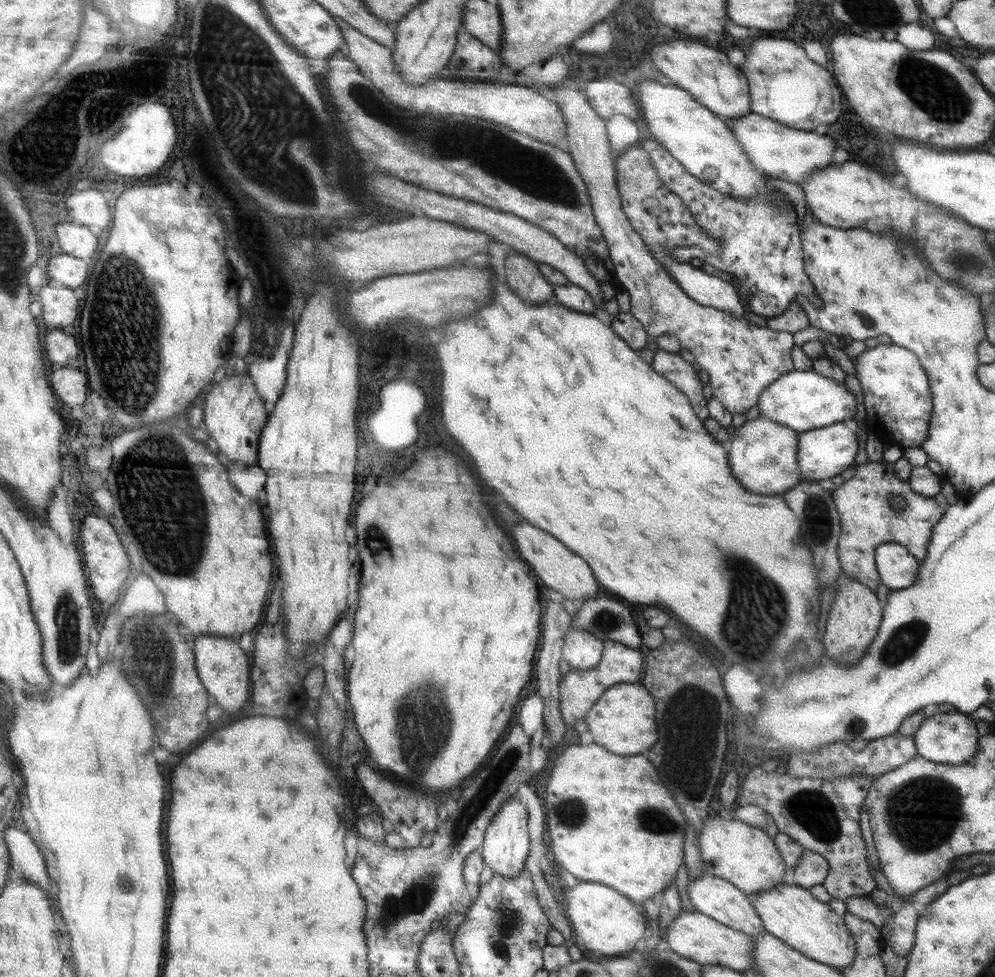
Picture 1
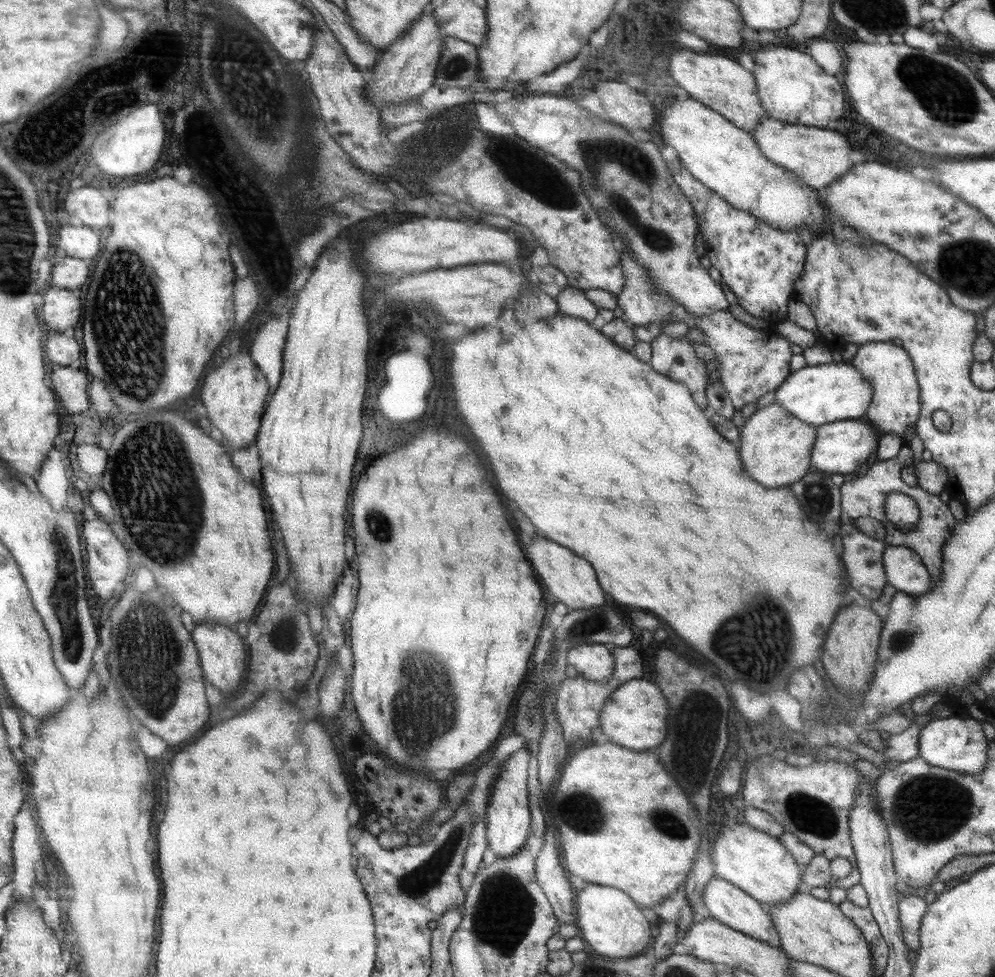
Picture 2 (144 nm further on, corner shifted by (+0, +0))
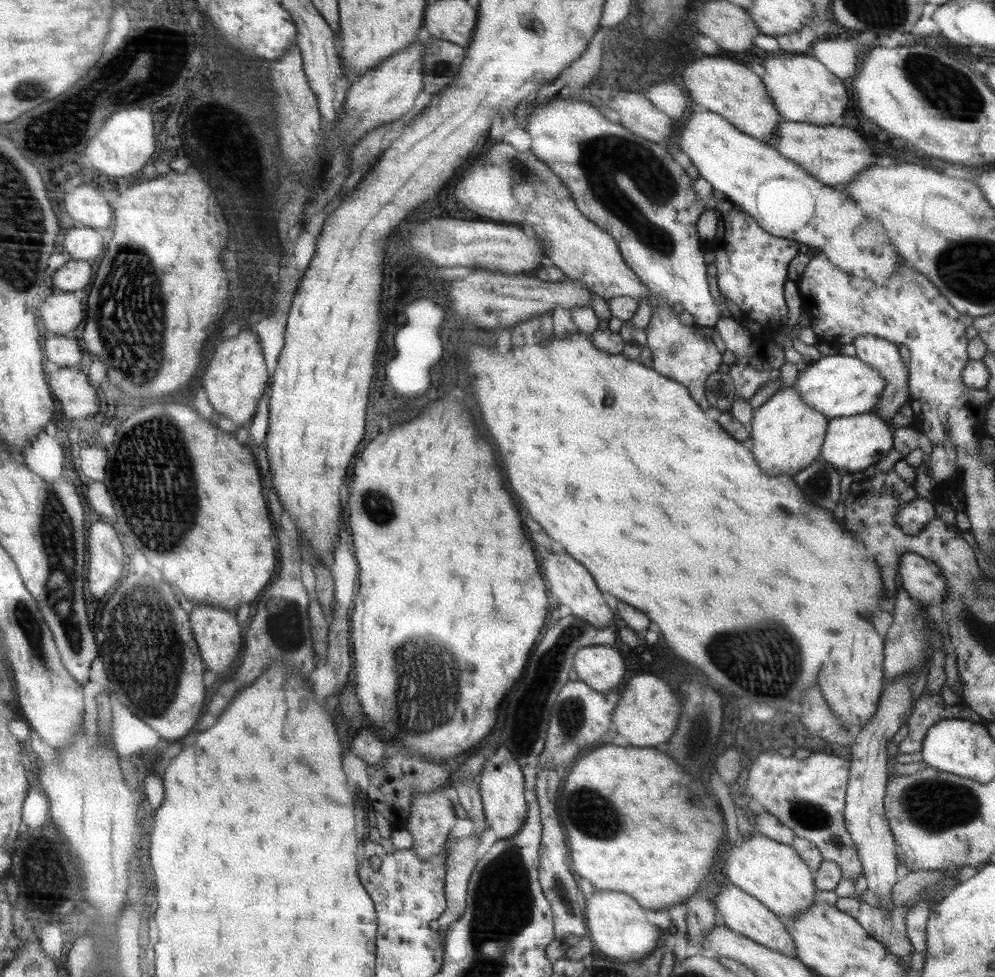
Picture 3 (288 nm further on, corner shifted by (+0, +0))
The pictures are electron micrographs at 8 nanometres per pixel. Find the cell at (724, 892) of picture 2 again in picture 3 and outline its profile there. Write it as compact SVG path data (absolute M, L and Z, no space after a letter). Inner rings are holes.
M727 884L727 886L719 888L719 894L715 896L715 906L717 906L715 910L717 910L719 922L725 924L727 928L731 928L735 934L741 934L741 936L757 942L759 946L763 946L767 950L779 952L779 954L795 960L795 946L793 946L795 942L793 942L793 936L787 932L783 920L779 916L775 916L767 906L763 906L763 902L759 902L751 894L745 894L737 886Z

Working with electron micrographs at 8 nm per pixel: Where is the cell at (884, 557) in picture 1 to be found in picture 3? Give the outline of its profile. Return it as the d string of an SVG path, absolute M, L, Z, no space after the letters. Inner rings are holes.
M905 552L899 558L897 572L901 576L901 588L905 588L915 602L939 606L947 596L947 582L941 568L919 554Z

